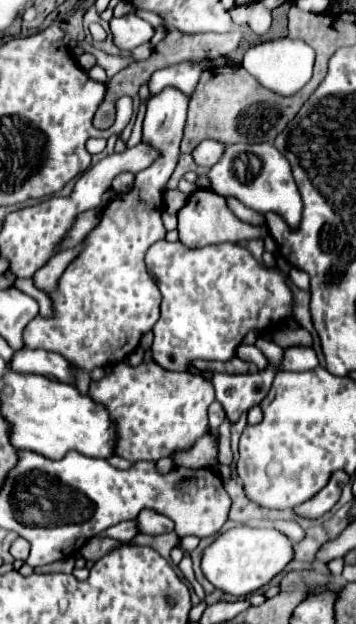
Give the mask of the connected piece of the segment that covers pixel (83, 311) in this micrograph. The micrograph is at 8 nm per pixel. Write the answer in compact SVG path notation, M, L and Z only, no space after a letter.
M167 87L151 97L143 121L143 141L153 143L161 159L139 171L133 189L111 199L105 207L99 225L85 237L83 251L69 263L59 279L57 293L51 295L55 317L45 319L37 315L23 331L25 347L61 353L79 367L77 389L81 393L87 393L89 371L111 363L111 359L123 361L131 355L141 335L151 331L159 317L161 293L143 257L149 245L165 239L167 233L161 223L161 203L165 185L177 165L189 101L191 97L177 87Z

